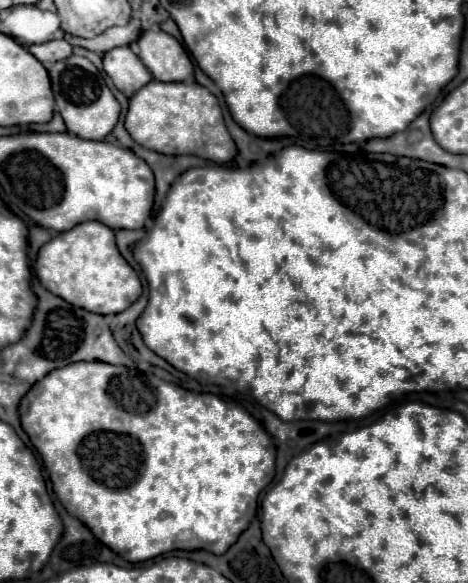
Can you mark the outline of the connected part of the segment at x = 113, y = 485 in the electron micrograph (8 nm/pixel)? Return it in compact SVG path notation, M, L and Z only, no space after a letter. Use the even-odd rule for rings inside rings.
M81 361L81 363L65 365L61 369L53 369L47 377L37 381L29 389L29 393L21 399L19 413L21 413L21 425L27 431L35 449L39 451L45 469L49 473L49 479L53 483L53 491L67 509L67 513L83 521L101 543L105 543L109 549L113 549L117 555L121 555L125 561L131 563L141 563L177 549L185 549L185 551L203 549L215 555L223 555L249 527L257 511L259 493L275 477L275 443L271 435L243 407L235 405L233 401L225 401L213 393L187 391L183 387L157 379L139 369L115 367L101 361L89 361L89 363Z

